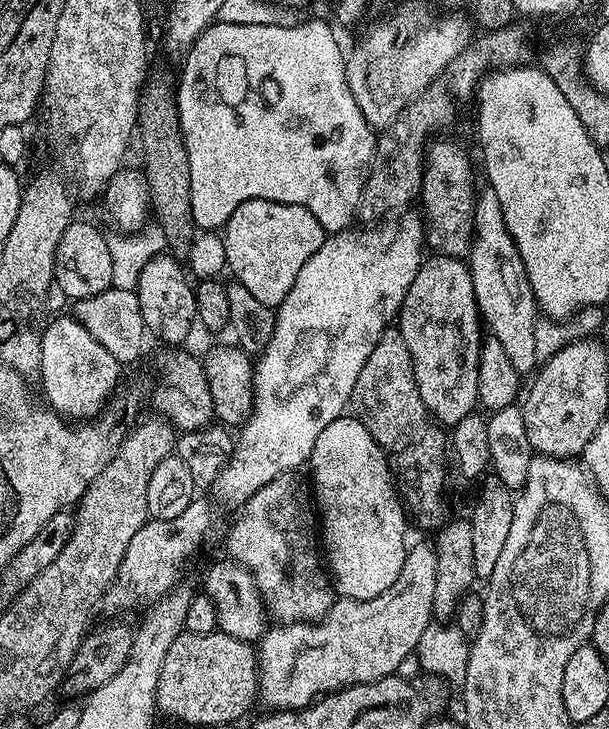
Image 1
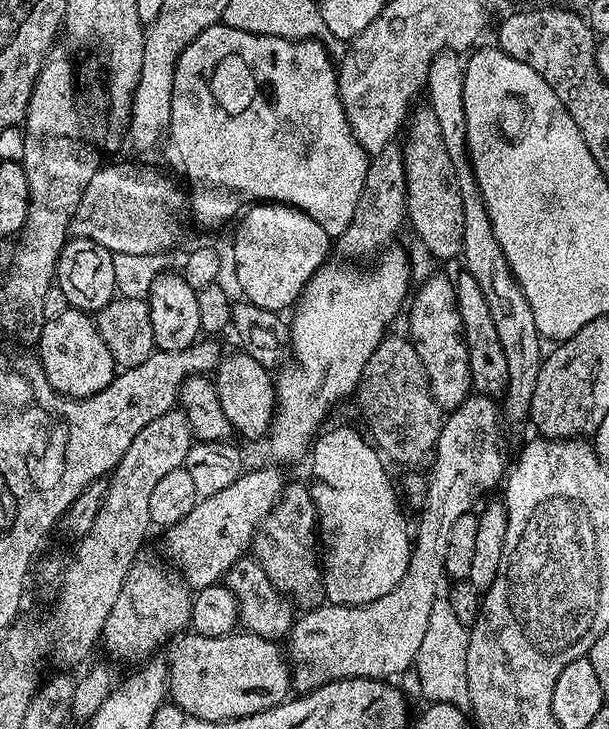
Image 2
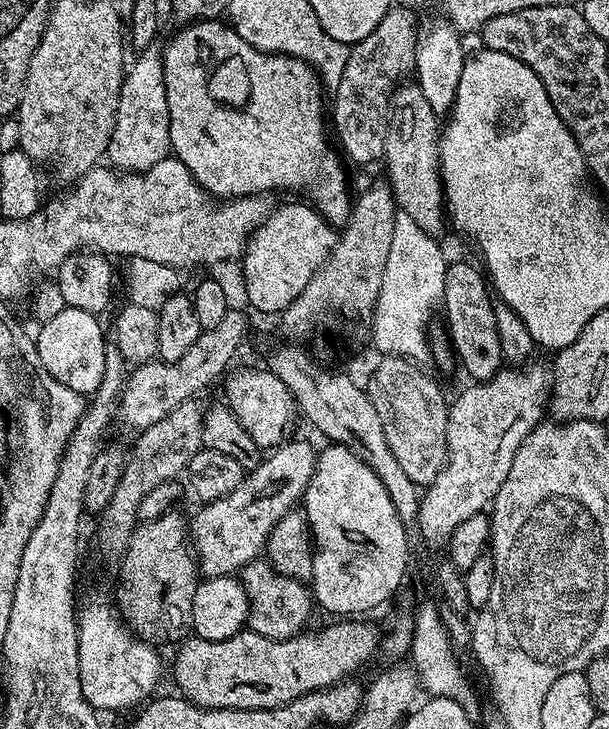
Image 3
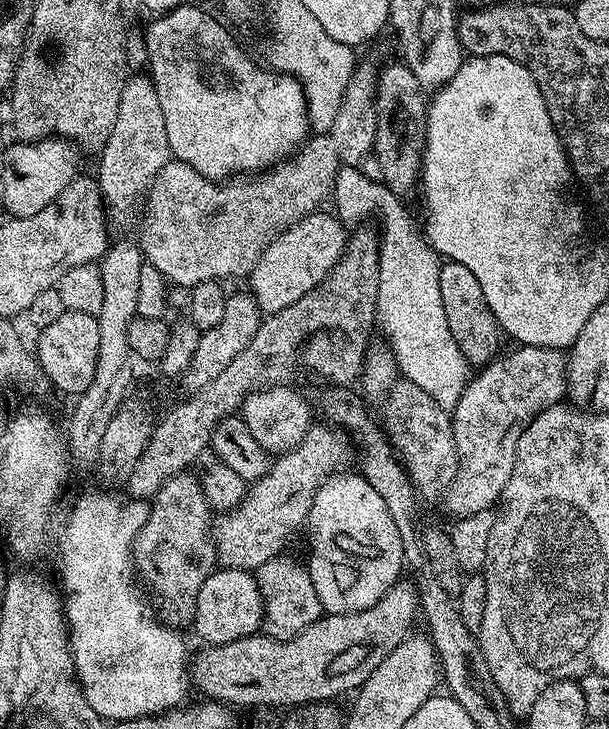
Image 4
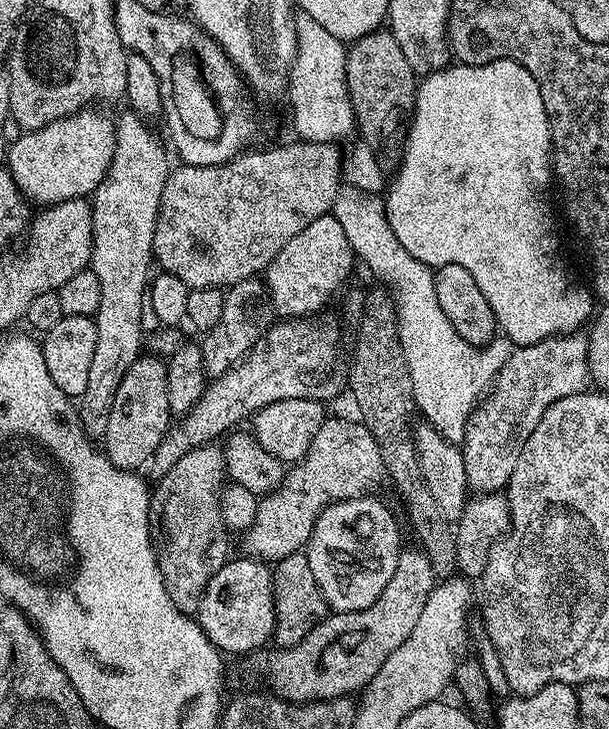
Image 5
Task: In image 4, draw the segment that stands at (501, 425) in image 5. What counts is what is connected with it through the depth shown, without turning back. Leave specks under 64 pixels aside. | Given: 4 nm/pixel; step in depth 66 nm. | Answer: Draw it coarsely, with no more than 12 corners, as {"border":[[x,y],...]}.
{"border":[[561,349],[505,351],[451,409],[452,518],[487,512],[518,438],[565,399]]}

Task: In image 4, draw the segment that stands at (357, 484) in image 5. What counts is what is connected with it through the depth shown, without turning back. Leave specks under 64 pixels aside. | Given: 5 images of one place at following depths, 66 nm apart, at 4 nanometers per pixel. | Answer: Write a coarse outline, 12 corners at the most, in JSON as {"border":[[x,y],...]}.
{"border":[[313,423],[236,508],[215,517],[221,568],[252,572],[308,522],[320,485],[354,456]]}

